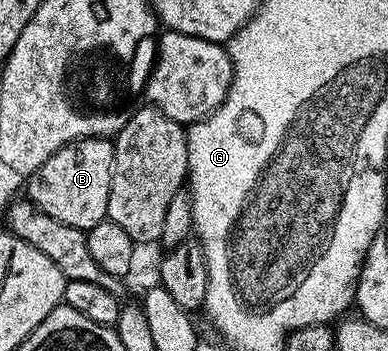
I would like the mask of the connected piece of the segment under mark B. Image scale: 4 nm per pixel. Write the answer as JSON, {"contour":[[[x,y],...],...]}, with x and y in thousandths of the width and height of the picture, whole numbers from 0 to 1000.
{"contour":[[[235,396],[201,419],[162,425],[77,507],[77,570],[88,573],[116,613],[160,641],[232,658],[278,627],[291,425],[289,416],[263,413],[255,402],[263,399]]]}

